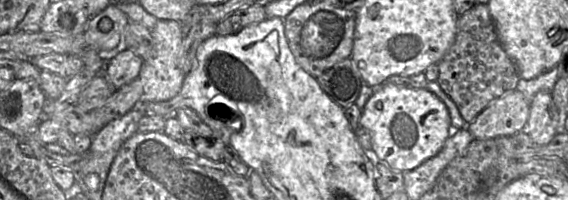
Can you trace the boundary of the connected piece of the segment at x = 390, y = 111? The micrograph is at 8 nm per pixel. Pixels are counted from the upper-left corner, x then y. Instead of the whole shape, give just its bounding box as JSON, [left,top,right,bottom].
[360,83,452,173]

